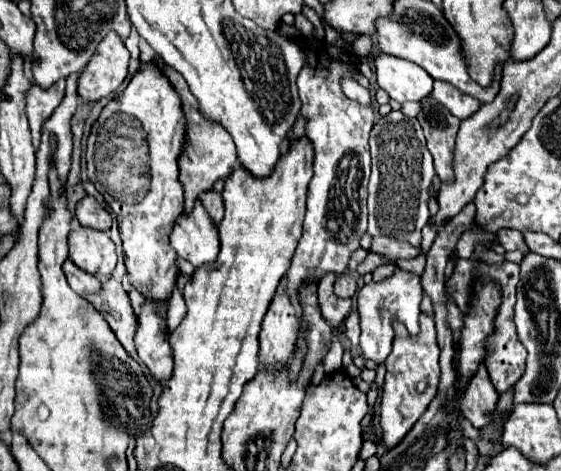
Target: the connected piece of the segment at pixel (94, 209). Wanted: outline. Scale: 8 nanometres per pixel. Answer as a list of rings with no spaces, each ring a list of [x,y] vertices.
[[[86,195],[82,201],[76,203],[76,219],[80,221],[82,227],[98,229],[98,231],[108,231],[112,227],[112,217],[106,209],[100,207],[100,203]]]

